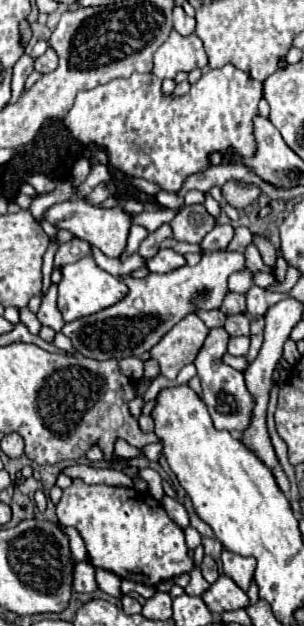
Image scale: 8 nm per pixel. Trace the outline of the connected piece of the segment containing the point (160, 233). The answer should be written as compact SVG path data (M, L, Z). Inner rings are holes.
M164 224L162 228L158 228L156 232L152 232L152 234L146 236L146 240L144 240L144 242L140 244L140 248L138 248L138 254L142 256L144 262L148 262L150 258L154 258L154 254L158 254L160 242L162 242L164 238L172 238L172 230L170 230L168 224Z

